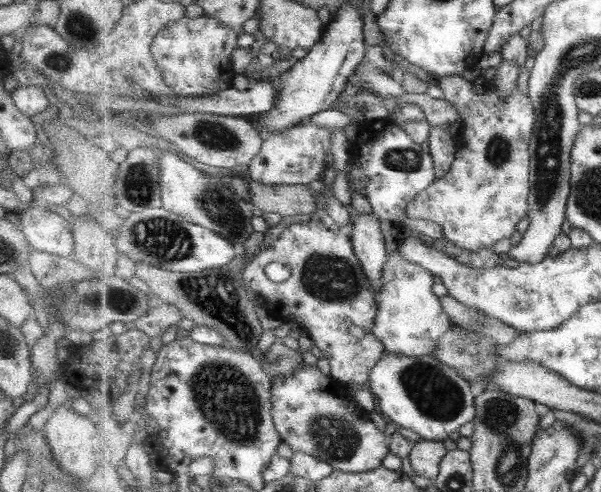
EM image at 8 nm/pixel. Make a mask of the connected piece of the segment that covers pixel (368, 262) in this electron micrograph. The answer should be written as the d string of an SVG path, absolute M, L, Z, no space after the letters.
M372 212L359 214L354 218L354 227L350 231L356 256L364 273L371 280L374 289L379 292L384 286L384 265L387 262L386 242L380 230L380 220Z

